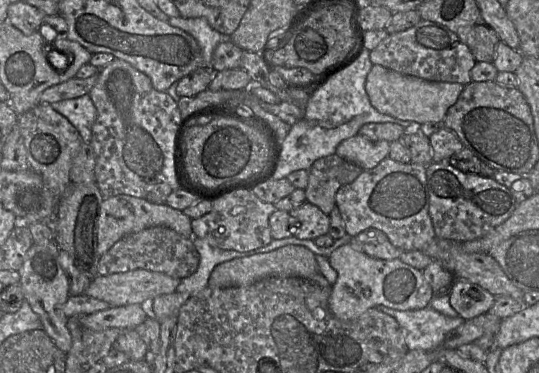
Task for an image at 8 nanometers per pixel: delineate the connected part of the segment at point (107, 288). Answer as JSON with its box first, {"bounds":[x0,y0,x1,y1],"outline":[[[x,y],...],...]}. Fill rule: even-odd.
{"bounds":[84,269,181,307],"outline":[[[136,269],[93,278],[84,295],[107,302],[111,307],[149,303],[160,295],[176,292],[181,279],[161,272]]]}

